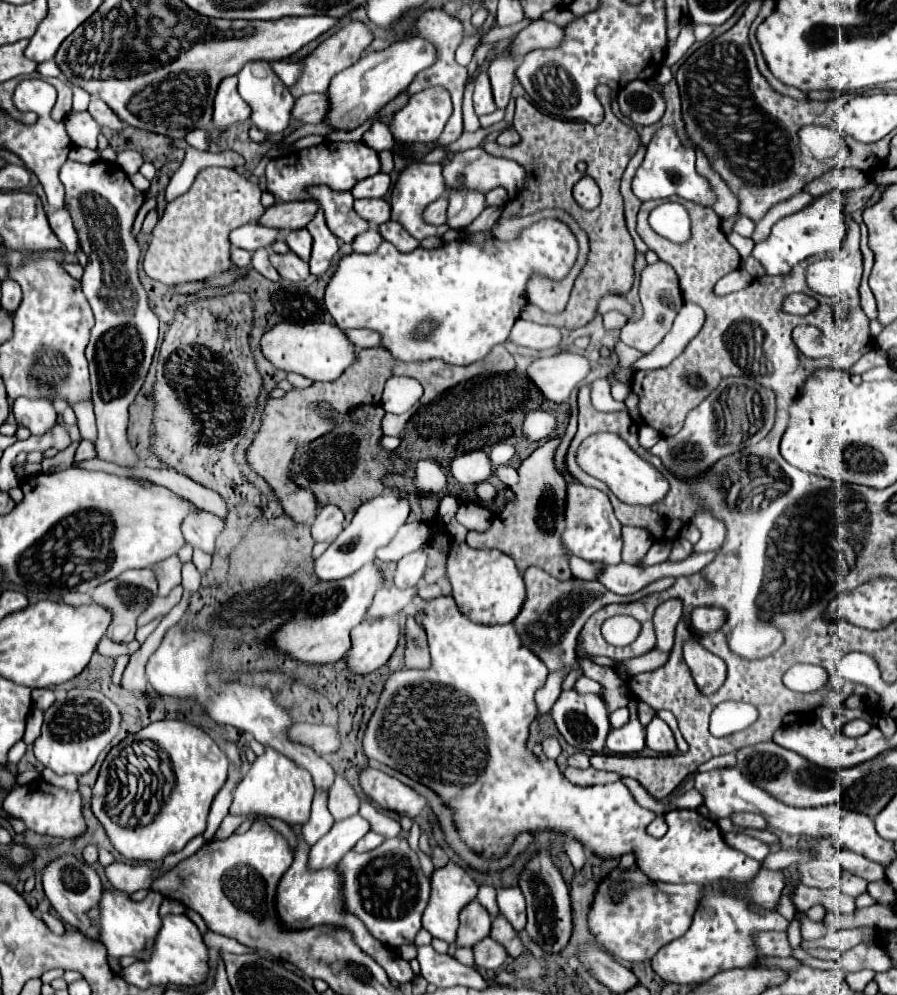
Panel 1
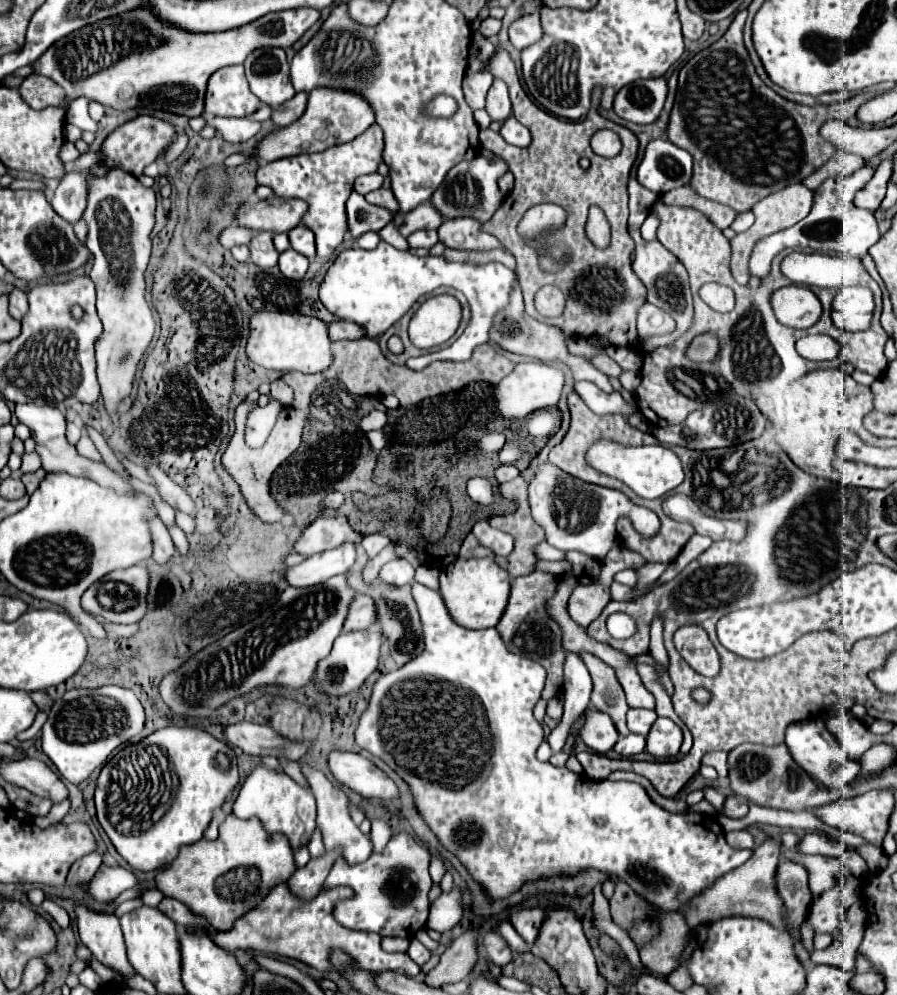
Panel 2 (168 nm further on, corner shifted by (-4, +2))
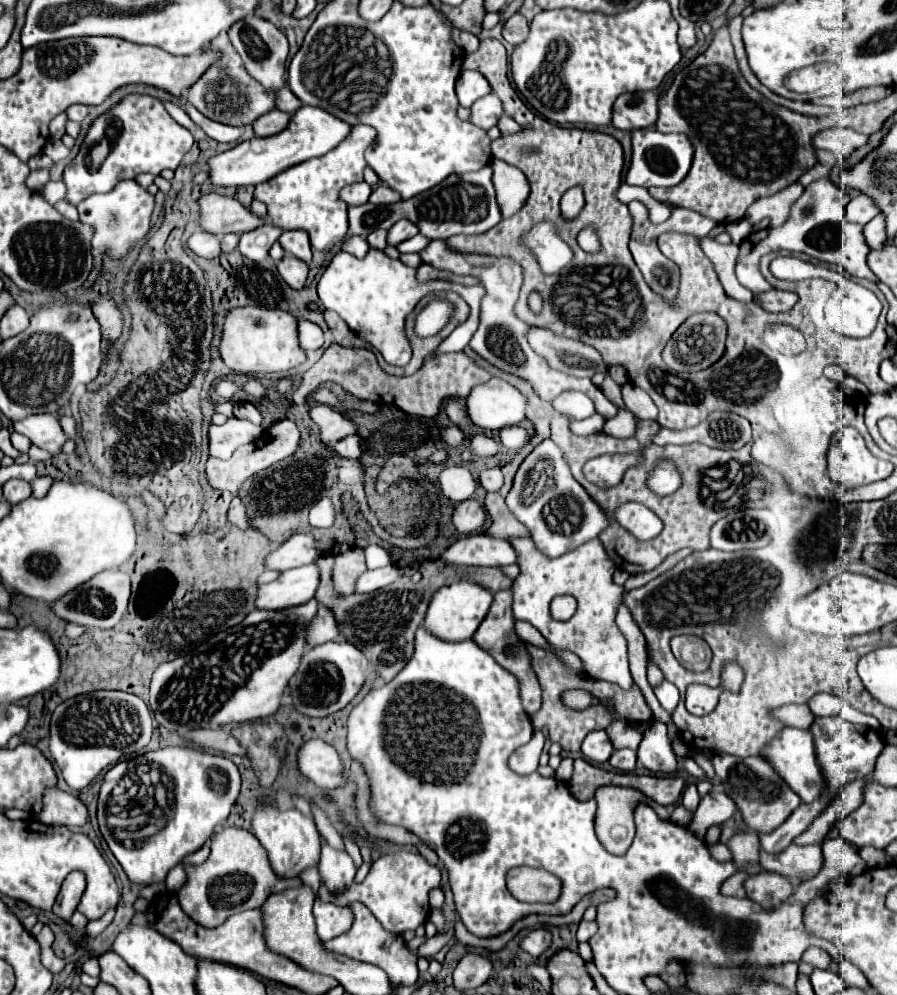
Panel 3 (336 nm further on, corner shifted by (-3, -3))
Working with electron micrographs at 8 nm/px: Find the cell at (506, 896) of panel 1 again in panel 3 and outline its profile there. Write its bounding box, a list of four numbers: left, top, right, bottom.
[520,929,550,959]

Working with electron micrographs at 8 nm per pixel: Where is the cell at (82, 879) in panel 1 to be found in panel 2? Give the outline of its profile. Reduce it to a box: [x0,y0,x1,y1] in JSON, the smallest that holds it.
[75,906,135,978]

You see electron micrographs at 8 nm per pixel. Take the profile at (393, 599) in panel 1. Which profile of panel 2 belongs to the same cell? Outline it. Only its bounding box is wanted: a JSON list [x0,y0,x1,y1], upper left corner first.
[343,594,375,632]

